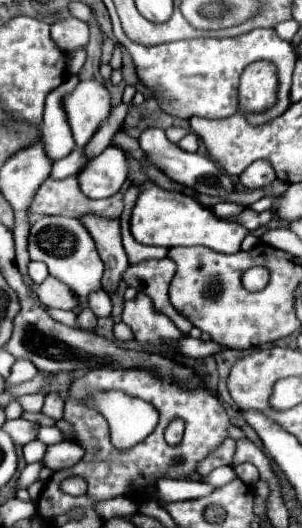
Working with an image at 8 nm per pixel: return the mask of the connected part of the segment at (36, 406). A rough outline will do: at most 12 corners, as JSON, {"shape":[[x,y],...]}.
{"shape":[[44,393],[24,395],[16,401],[24,411],[38,411],[44,405]]}

